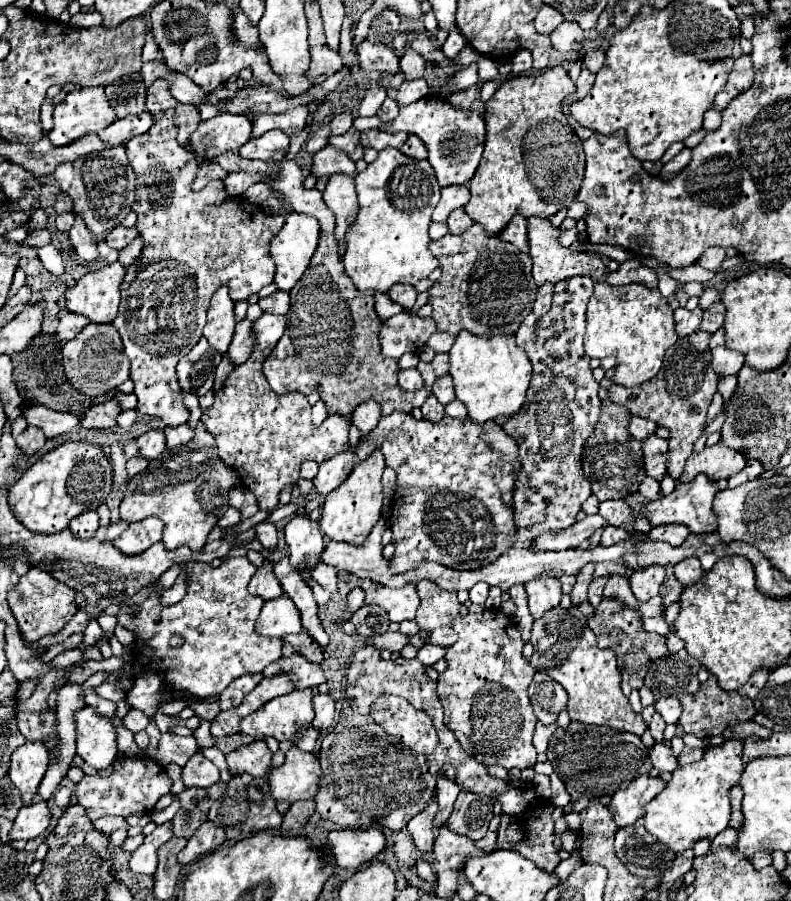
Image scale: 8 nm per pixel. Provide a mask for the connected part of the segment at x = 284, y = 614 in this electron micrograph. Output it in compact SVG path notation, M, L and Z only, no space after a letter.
M287 596L267 600L255 622L255 632L269 638L285 638L287 634L299 634L301 630L299 610Z

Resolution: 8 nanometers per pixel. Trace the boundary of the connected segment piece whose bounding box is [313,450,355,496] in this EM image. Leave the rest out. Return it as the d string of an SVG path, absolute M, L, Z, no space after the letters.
M351 450L341 452L341 454L331 456L329 460L321 462L319 464L319 472L313 478L315 490L319 494L323 494L323 496L329 494L331 490L335 490L349 476L353 466L355 466L355 454Z

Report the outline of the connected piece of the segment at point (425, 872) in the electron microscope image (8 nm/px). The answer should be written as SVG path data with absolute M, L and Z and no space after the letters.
M417 860L417 874L419 874L421 880L425 880L429 884L435 884L435 874L433 874L433 870L431 870L427 860Z

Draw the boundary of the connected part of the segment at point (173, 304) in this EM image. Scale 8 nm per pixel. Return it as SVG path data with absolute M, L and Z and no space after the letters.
M167 112L161 120L157 120L153 124L153 128L141 136L135 136L133 140L129 140L129 144L125 146L127 148L127 158L129 158L129 164L137 176L137 190L135 190L135 202L131 206L131 210L137 214L137 230L139 230L139 236L143 240L143 250L139 254L139 258L127 268L127 274L125 274L125 282L121 286L121 306L119 306L119 314L117 318L111 322L117 332L121 334L121 340L123 340L123 346L125 346L125 354L127 358L131 360L131 378L135 382L135 394L137 394L137 410L141 414L149 414L149 416L159 416L165 426L169 428L177 428L177 426L185 426L189 424L189 410L183 406L183 400L181 400L181 388L179 388L179 382L177 382L177 374L175 374L175 364L181 360L181 356L189 354L189 350L199 342L199 338L203 336L203 326L205 326L205 312L209 308L209 300L213 296L213 292L227 284L229 286L229 296L233 300L247 300L251 294L257 294L263 286L271 284L273 282L273 274L275 274L275 264L271 262L271 256L269 256L269 242L271 238L279 232L279 228L283 226L285 218L283 216L271 216L271 214L265 214L261 206L255 206L255 204L249 204L241 198L229 198L225 188L223 188L223 182L221 180L213 180L211 184L207 184L203 190L199 192L193 192L193 180L199 172L199 166L201 162L193 156L193 152L185 150L183 146L177 144L177 128L173 126L173 114Z

